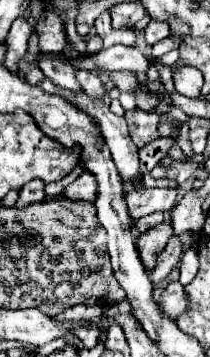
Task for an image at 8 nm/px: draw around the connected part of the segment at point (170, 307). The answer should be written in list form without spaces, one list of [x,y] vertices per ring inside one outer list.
[[[170,282],[164,288],[158,304],[160,304],[160,310],[164,312],[164,316],[168,316],[172,320],[176,316],[180,316],[186,310],[186,306],[188,306],[188,300],[186,300],[186,294],[184,294],[182,284],[180,282]]]

